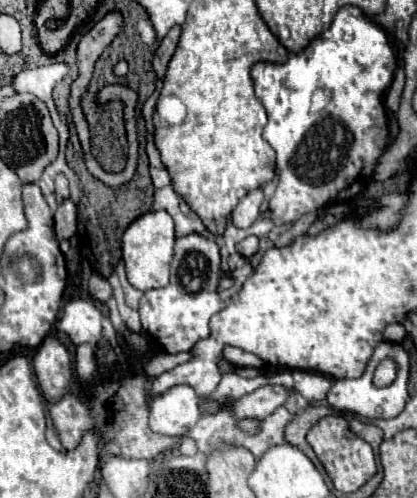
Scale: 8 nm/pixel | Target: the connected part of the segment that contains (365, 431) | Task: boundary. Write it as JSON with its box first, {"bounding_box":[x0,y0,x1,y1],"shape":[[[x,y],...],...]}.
{"bounding_box":[349,418,383,450],"shape":[[[349,418],[349,424],[351,424],[351,430],[353,430],[355,434],[361,434],[361,438],[365,438],[365,440],[373,446],[373,450],[379,448],[379,444],[381,444],[381,440],[383,440],[381,428],[377,428],[375,424],[361,422],[361,420],[357,420],[357,418]]]}

